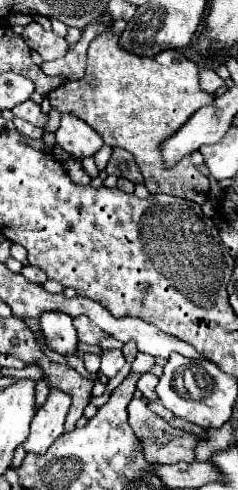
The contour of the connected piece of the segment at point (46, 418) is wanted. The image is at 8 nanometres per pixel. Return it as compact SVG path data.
M59 389L49 391L47 403L33 417L31 433L23 443L23 449L27 453L43 455L53 445L53 441L63 435L63 425L65 425L69 405L71 405L71 397L67 393Z

